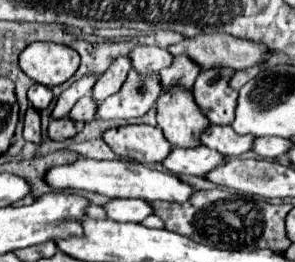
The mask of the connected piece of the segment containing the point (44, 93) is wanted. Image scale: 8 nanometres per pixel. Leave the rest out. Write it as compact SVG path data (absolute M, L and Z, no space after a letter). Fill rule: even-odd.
M34 83L34 85L28 89L28 101L30 101L32 107L44 109L44 107L48 107L50 101L52 101L52 89Z

